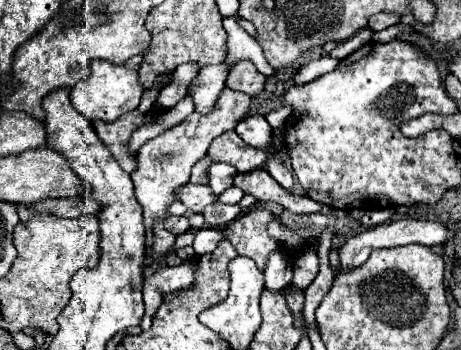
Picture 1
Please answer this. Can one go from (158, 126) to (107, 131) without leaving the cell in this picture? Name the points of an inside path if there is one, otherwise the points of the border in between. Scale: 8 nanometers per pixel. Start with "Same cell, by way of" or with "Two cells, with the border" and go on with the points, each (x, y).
Two cells, with the border (129, 149), (129, 141), (134, 130), (137, 130), (141, 125), (145, 125), (145, 123), (149, 123), (149, 121), (153, 121), (164, 110)

